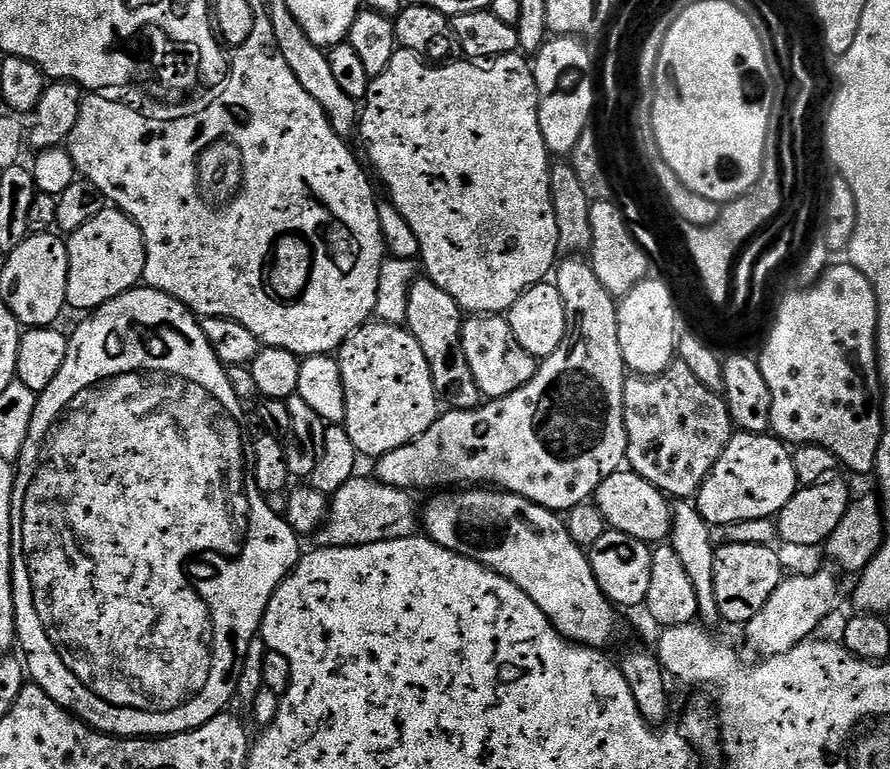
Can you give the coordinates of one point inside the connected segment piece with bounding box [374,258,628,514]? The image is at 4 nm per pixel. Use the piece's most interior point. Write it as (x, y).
(553, 441)

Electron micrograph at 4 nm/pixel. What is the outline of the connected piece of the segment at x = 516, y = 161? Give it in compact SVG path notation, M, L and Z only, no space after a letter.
M397 47L394 58L390 58L390 66L386 66L382 74L371 77L368 95L359 113L358 136L368 143L368 156L388 186L390 201L401 212L402 218L410 224L410 229L420 243L419 259L424 260L422 268L423 271L424 268L428 271L425 272L427 279L442 286L442 290L446 290L446 294L450 294L450 298L454 298L460 309L468 314L507 313L526 290L536 284L545 283L553 275L558 264L560 242L551 198L550 153L542 138L542 126L538 126L540 95L536 76L532 73L532 64L523 59L527 60L523 55L513 54L500 56L497 60L485 64L448 62L443 66L433 66L421 60L418 54L414 54L414 50Z

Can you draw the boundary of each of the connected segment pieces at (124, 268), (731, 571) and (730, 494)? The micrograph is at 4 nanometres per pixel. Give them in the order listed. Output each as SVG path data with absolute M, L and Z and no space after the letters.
M105 206L102 214L90 218L86 226L67 237L68 295L67 307L95 310L124 292L137 287L144 279L146 250L144 235L138 225L115 206Z
M721 544L714 554L714 598L718 602L721 621L745 626L766 605L779 586L780 556L772 546Z
M737 431L702 482L694 503L709 526L758 518L771 520L780 515L799 488L789 445L772 434Z

